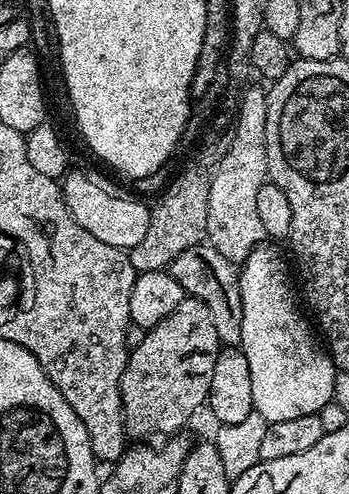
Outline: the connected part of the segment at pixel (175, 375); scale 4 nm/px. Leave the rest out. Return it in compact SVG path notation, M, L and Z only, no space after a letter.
M189 295L183 296L180 307L172 311L160 323L146 330L140 347L129 350L124 367L124 375L120 379L120 399L122 415L126 422L126 431L131 438L146 439L153 433L174 435L190 421L190 416L198 408L207 404L212 387L212 371L216 367L216 359L220 352L220 342L216 335L216 323L212 323L212 314L208 307L200 303L200 299Z

